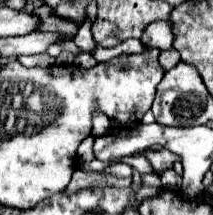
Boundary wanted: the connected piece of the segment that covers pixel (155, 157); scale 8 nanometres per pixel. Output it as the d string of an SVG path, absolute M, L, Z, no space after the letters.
M160 149L160 151L144 151L144 155L150 159L150 163L154 165L156 173L162 173L166 169L172 169L176 161L180 161L180 157L176 157L174 153L170 153L168 149Z

